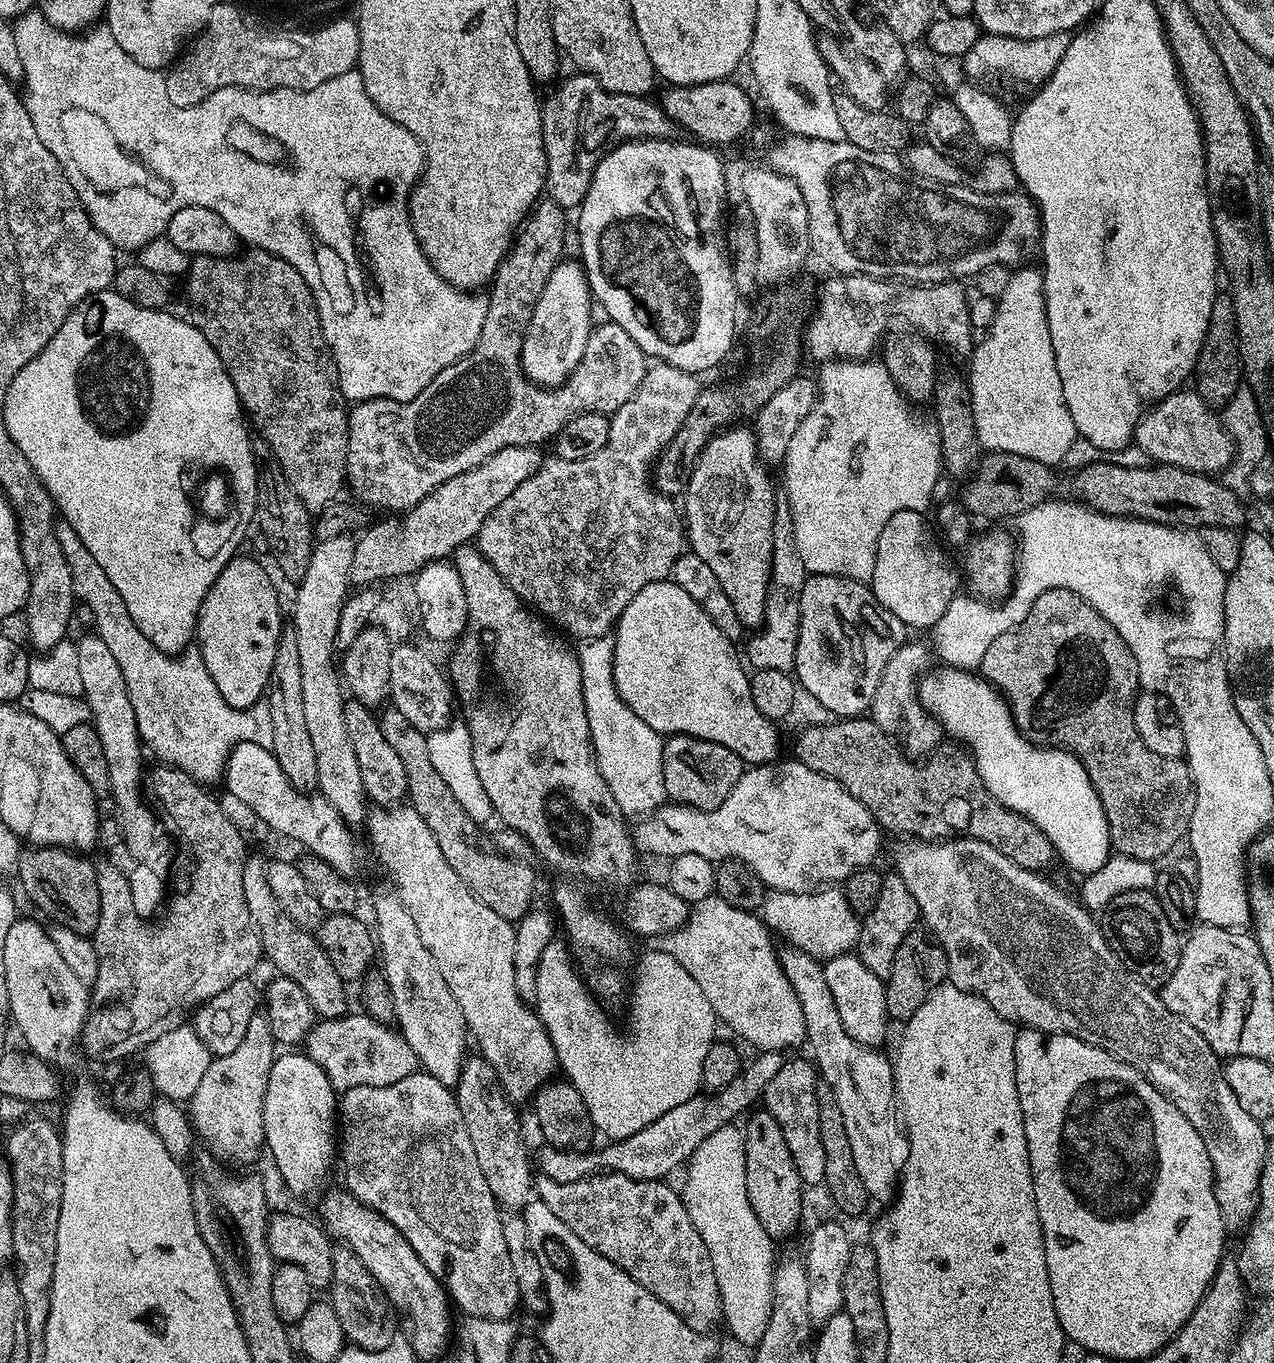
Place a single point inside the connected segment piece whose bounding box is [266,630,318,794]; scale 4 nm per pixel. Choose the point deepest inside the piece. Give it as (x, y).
(292, 745)

